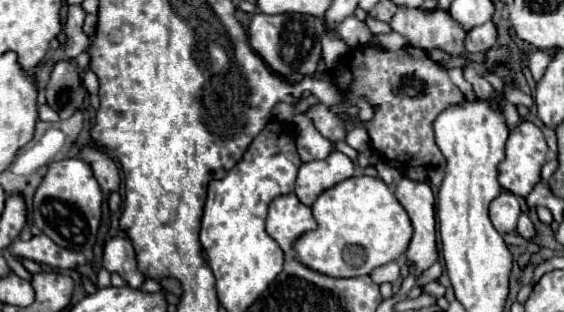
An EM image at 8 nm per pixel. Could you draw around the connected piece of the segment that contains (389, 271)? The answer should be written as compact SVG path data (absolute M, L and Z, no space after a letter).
M389 262L377 270L371 272L371 278L375 284L383 284L383 282L395 282L399 278L399 264L397 262Z

